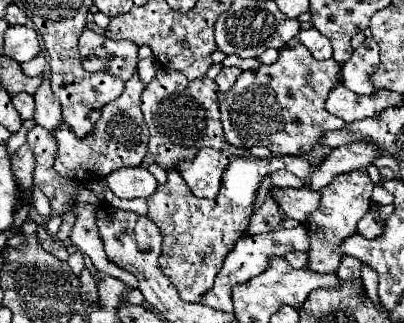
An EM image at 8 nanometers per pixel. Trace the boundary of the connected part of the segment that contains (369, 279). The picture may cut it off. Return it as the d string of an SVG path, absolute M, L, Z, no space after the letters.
M363 266L363 286L367 288L367 296L369 296L369 300L375 304L375 306L381 306L381 302L379 302L379 296L377 296L377 276L375 276L375 272L369 268L369 266Z

